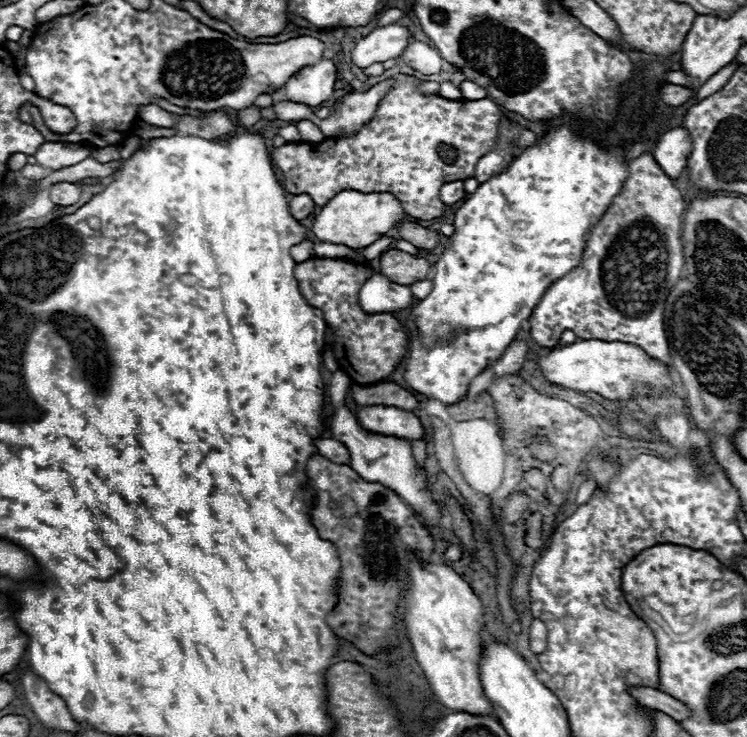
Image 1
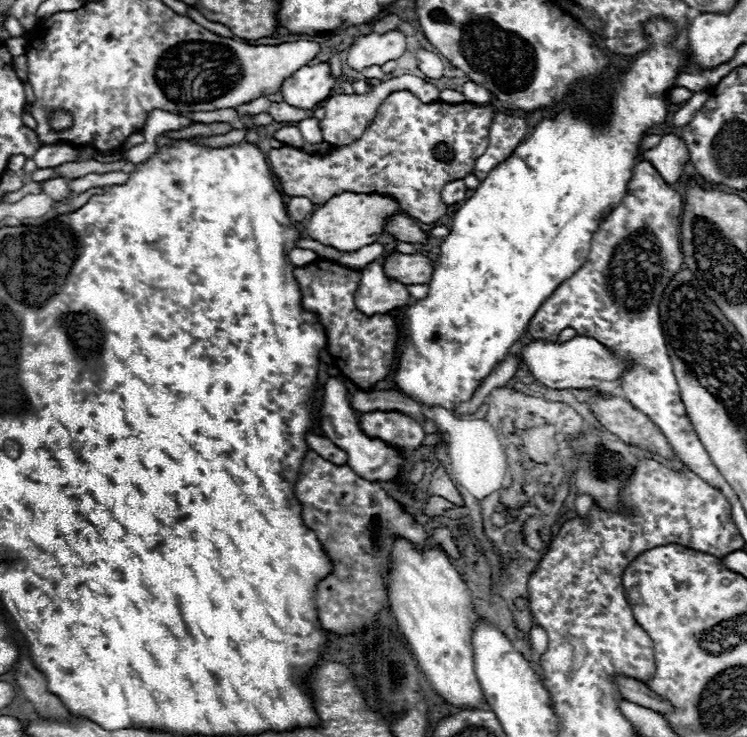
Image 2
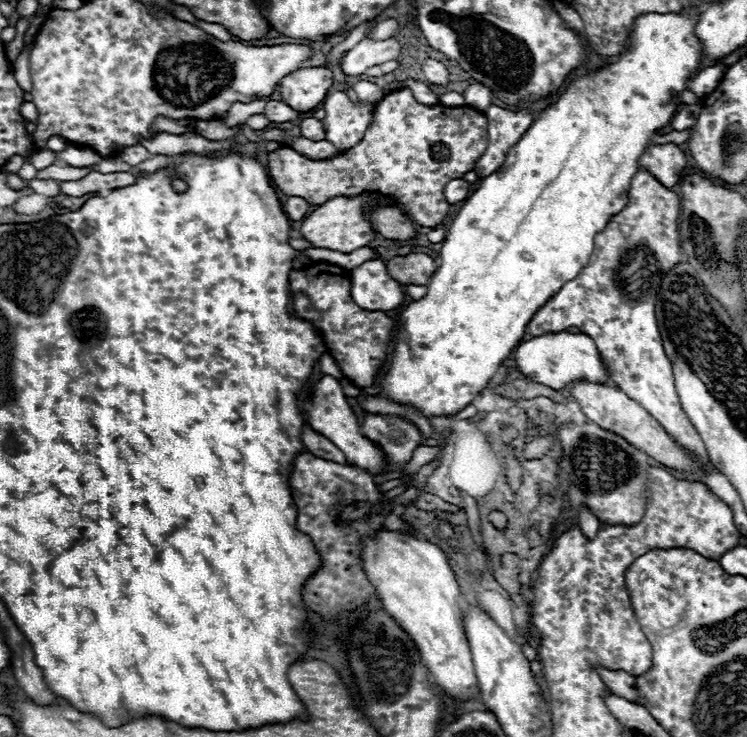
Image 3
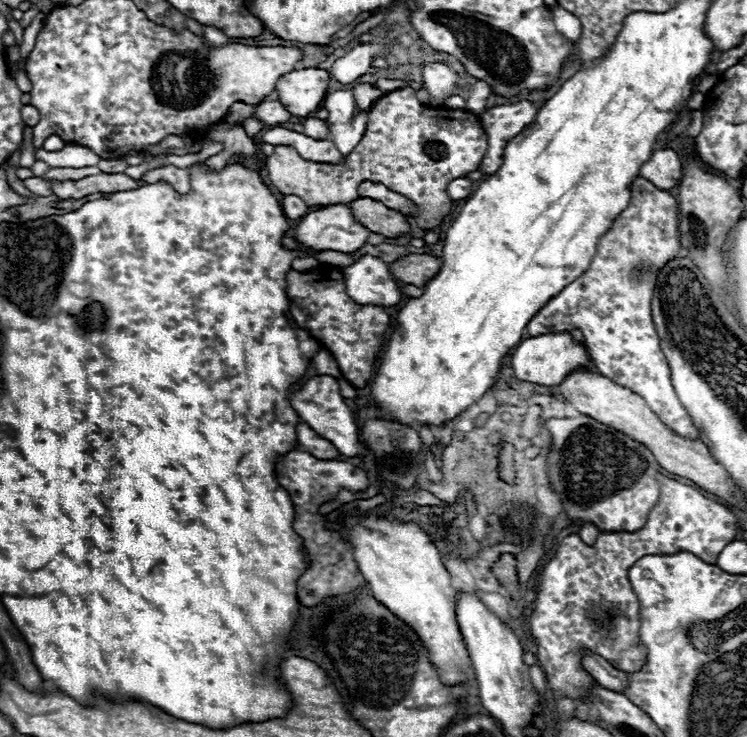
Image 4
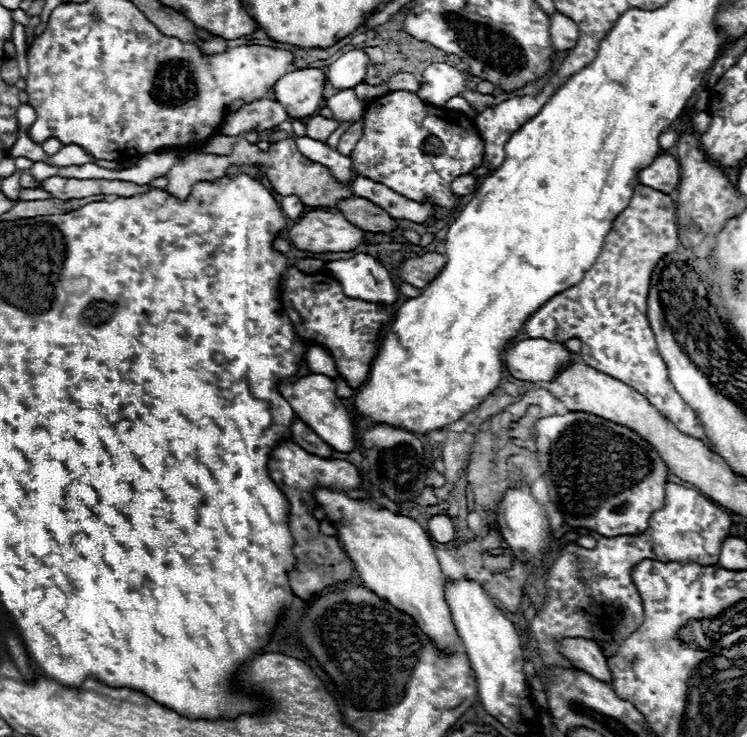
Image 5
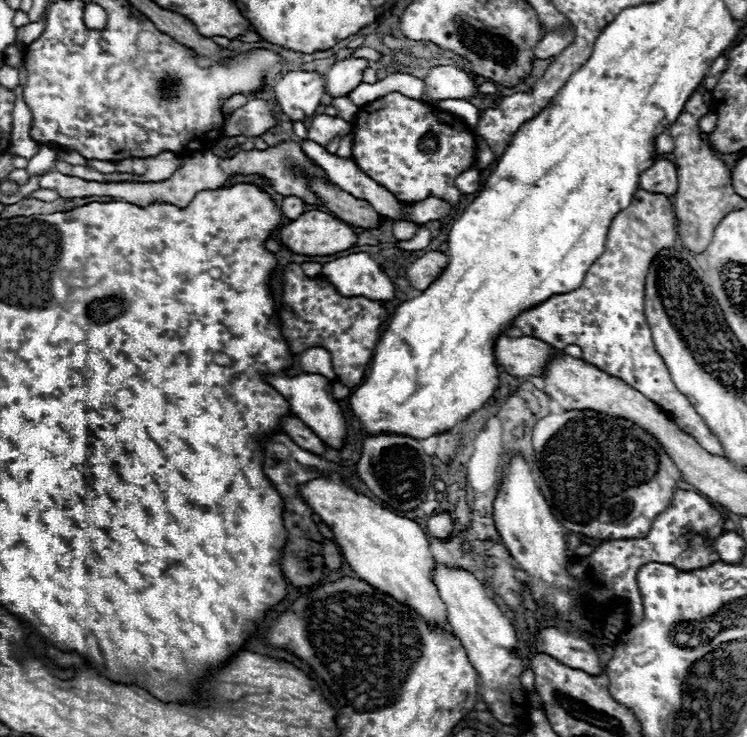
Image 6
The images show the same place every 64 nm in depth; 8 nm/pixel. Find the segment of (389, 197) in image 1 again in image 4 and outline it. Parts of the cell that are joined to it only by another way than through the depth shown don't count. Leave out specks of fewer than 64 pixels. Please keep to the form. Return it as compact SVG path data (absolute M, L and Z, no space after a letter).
M330 204L330 206L322 206L314 212L308 212L300 224L296 226L296 240L310 250L336 250L336 252L356 252L358 248L362 248L366 244L370 236L370 230L364 228L352 214L348 204Z

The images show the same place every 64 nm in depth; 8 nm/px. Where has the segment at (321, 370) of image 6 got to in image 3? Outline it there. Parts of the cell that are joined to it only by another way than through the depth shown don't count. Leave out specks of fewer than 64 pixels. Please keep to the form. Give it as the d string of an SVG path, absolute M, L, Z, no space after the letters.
M328 354L322 356L320 366L322 366L322 372L324 372L324 374L330 374L330 376L334 376L334 378L338 378L338 380L344 378L344 374L342 374L340 368L338 368L338 364L336 364L336 362L332 360L332 356L328 356Z

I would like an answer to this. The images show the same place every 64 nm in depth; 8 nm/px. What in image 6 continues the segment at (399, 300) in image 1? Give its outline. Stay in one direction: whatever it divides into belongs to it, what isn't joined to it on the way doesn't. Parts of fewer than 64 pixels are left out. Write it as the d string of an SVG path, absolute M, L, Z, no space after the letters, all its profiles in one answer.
M364 252L326 262L322 274L336 284L342 296L364 296L368 300L392 300L396 286L388 274Z

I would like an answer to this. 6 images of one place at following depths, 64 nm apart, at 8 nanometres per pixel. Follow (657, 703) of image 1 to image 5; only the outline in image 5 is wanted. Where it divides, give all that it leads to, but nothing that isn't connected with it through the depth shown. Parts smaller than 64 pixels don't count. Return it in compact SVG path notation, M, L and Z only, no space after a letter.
M568 638L560 644L560 652L572 660L572 664L586 674L594 676L596 680L602 680L606 684L612 684L612 672L608 668L606 656L596 648L596 644L588 640L576 640Z

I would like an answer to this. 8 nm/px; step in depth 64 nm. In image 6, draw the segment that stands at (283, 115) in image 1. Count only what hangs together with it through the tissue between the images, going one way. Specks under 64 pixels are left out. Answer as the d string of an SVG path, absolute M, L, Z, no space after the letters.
M250 98L246 106L234 110L234 114L224 120L222 134L224 136L260 136L272 126L276 126L272 104L266 100Z

